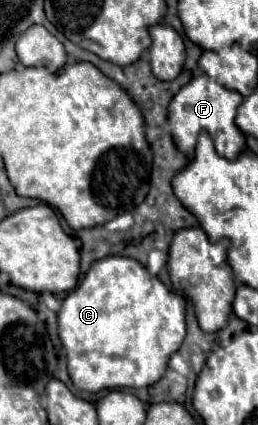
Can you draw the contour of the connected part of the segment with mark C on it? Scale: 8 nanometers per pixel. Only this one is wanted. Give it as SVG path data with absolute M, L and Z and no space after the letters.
M104 257L92 263L84 281L66 295L58 313L58 335L66 349L68 373L78 391L102 391L102 389L140 389L154 385L166 371L168 359L184 341L184 297L168 291L168 287L150 275L144 265L128 257Z

